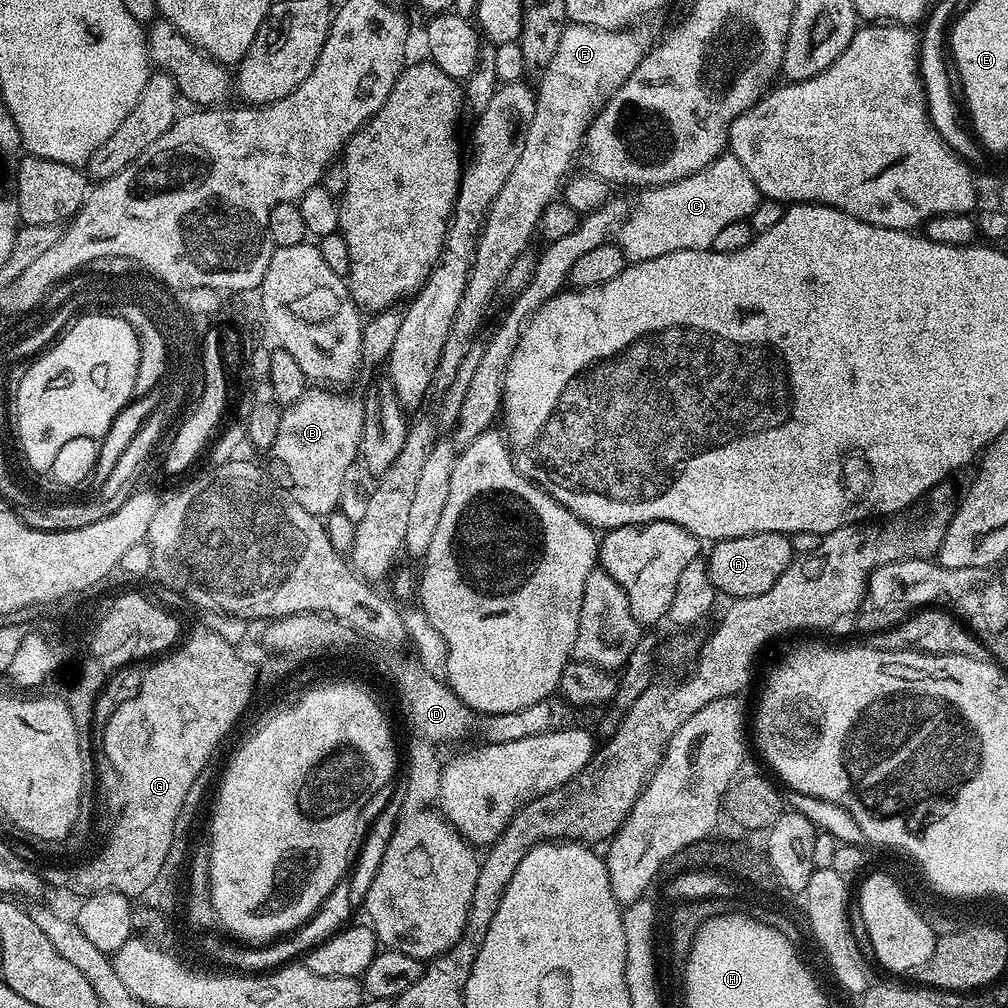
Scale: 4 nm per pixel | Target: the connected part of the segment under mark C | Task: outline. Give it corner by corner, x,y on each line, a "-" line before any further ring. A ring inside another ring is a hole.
731,154
719,156
702,170
690,174
673,184
661,184
659,188
645,188
631,205
630,211
619,225
618,243
629,261
649,260
658,258
662,254
670,254
678,250
708,250
711,249
715,236
730,222
748,220
752,212
760,205
762,199
758,186
754,186
754,178
746,174
746,166
738,162
738,158

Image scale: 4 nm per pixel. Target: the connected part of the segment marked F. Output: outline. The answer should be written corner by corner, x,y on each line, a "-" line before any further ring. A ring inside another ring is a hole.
569,23
554,56
542,69
544,78
540,88
535,89
536,113
524,135
522,154
518,154
518,162
514,170
510,170
506,186
498,190
492,207
484,217
484,227
480,230
476,253
472,256
472,268
468,271
466,290
462,294
462,302
458,302
458,314
454,314
446,344
442,346
434,381
437,393
444,392
454,381
458,366
474,339
472,331
483,316
484,307
491,302
496,290
501,289
510,266
528,250
532,235
537,235
542,210
557,199
564,174
572,159
575,156
577,159
593,116
620,84
634,74
647,54
650,41
642,33
632,31
636,30
611,32

